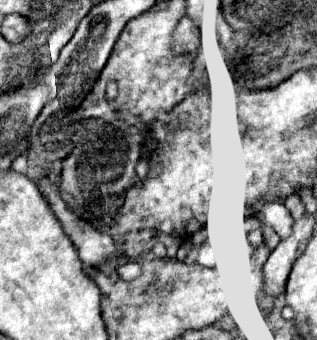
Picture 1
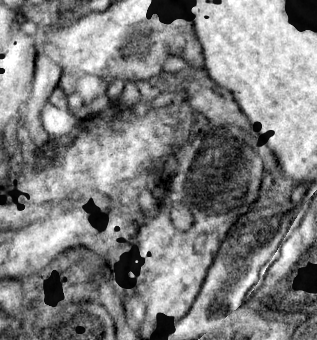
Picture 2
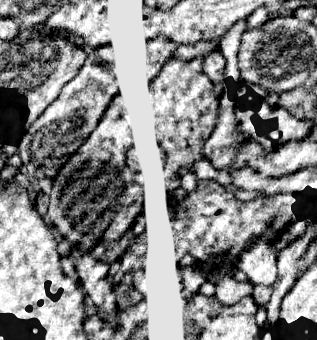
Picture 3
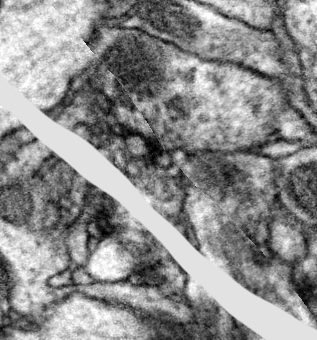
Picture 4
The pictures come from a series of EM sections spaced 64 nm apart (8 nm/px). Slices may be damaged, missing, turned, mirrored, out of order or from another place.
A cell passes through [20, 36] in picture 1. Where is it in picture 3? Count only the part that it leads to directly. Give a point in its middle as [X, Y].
[8, 28]

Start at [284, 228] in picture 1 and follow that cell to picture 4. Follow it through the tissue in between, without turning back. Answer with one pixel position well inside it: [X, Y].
[114, 260]

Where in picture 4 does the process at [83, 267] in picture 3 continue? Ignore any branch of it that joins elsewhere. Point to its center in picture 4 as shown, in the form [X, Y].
[30, 158]

